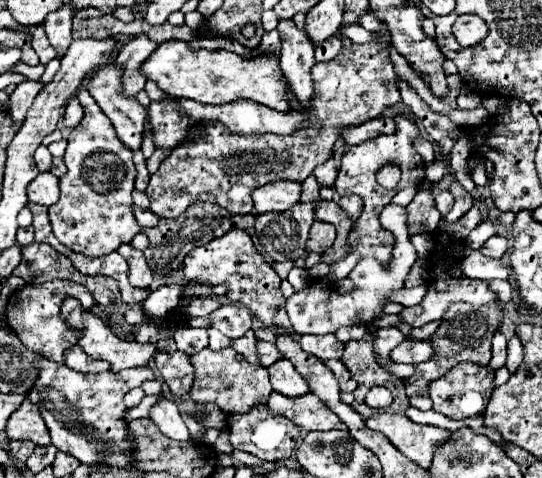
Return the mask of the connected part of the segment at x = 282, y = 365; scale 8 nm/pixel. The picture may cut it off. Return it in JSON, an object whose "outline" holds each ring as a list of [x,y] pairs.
{"outline":[[[278,359],[274,365],[268,367],[268,373],[274,391],[288,397],[298,397],[308,393],[308,383],[300,377],[300,373],[292,369],[292,363],[288,359]]]}

